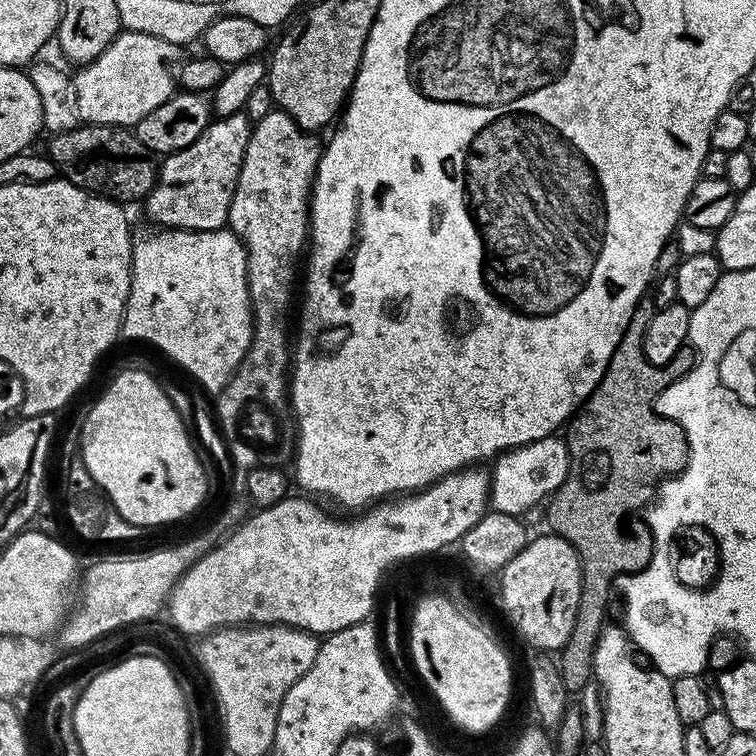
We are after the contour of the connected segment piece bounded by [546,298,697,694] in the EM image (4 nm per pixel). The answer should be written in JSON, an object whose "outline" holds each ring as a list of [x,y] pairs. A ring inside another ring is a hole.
{"outline":[[[645,298],[638,302],[638,306],[634,310],[634,314],[630,318],[630,322],[622,334],[622,342],[618,342],[618,346],[614,350],[614,354],[606,366],[604,377],[598,382],[596,389],[584,399],[584,403],[577,408],[575,416],[568,421],[566,425],[566,432],[568,431],[568,436],[566,435],[566,443],[569,452],[569,473],[566,474],[565,481],[558,486],[556,492],[551,494],[550,499],[546,504],[546,506],[548,506],[548,524],[552,527],[549,529],[551,529],[555,535],[562,537],[566,542],[570,542],[570,546],[574,546],[574,550],[580,559],[580,597],[578,598],[578,614],[576,615],[576,621],[574,622],[574,630],[570,630],[570,638],[566,638],[563,648],[559,649],[558,652],[560,677],[565,684],[565,690],[569,694],[580,692],[588,683],[590,685],[593,683],[592,659],[594,658],[594,650],[596,649],[596,643],[600,637],[600,632],[606,627],[607,620],[604,619],[608,616],[608,595],[610,595],[611,592],[614,592],[614,585],[617,581],[631,573],[640,571],[642,565],[645,563],[646,552],[644,556],[643,550],[636,548],[634,541],[628,540],[628,519],[630,519],[635,512],[641,511],[640,513],[643,513],[645,509],[655,501],[658,495],[658,489],[662,483],[662,478],[671,477],[673,474],[681,472],[681,470],[688,465],[688,439],[686,438],[686,434],[682,430],[680,424],[675,424],[673,420],[665,420],[664,417],[656,411],[656,399],[659,398],[674,381],[680,380],[696,365],[697,354],[695,348],[686,346],[682,350],[678,350],[678,354],[674,354],[674,358],[671,362],[661,368],[654,366],[650,362],[650,358],[646,358],[646,350],[642,350],[644,331],[650,322],[650,318],[655,314],[657,307],[657,301],[654,302],[651,298]]]}

